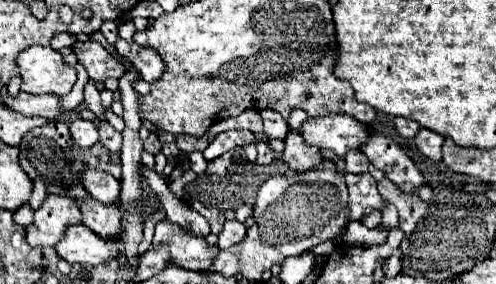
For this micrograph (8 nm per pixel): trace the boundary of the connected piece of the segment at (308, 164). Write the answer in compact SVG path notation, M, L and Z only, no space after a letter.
M289 131L289 135L285 137L285 145L287 149L283 153L283 161L289 163L295 171L309 171L323 161L321 151L307 145L299 131Z

